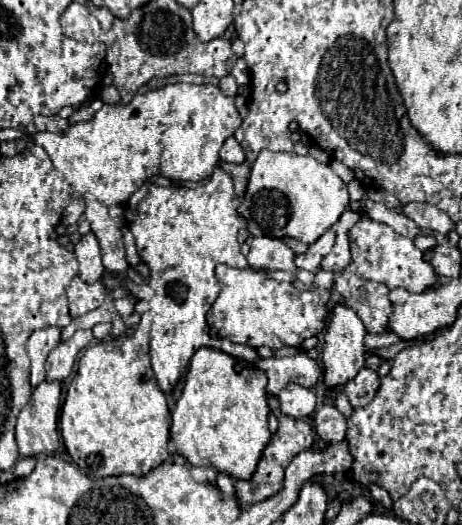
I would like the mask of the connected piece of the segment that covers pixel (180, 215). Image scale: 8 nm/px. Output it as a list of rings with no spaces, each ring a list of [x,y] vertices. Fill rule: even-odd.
[[[215,168],[209,182],[199,188],[163,188],[147,182],[125,204],[125,218],[135,236],[139,258],[147,262],[151,270],[149,286],[155,290],[155,296],[149,300],[149,310],[153,312],[149,354],[157,384],[165,394],[175,388],[179,376],[187,372],[193,352],[201,346],[249,362],[259,360],[251,346],[211,336],[205,320],[219,294],[215,266],[227,264],[249,268],[237,244],[237,232],[243,224],[243,218],[237,212],[239,204],[241,202],[233,192],[233,180],[221,168]]]

